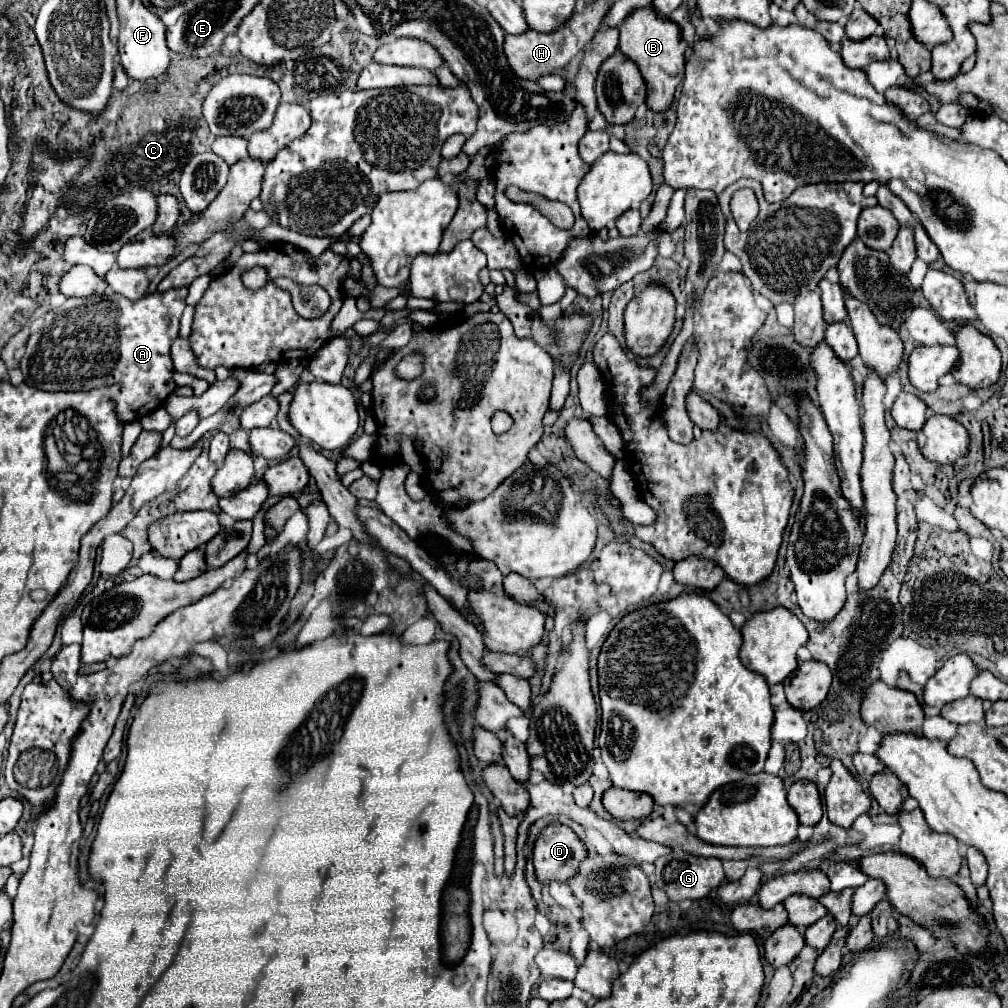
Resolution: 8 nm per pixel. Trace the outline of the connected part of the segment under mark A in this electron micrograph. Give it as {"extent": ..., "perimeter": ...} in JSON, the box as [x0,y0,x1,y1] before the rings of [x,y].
{"extent":[19,288,189,424],"perimeter":[[[173,288],[165,294],[155,292],[135,302],[115,292],[65,300],[61,308],[55,308],[45,314],[43,328],[27,340],[25,354],[19,362],[25,384],[39,390],[49,390],[49,392],[59,392],[59,390],[79,392],[79,390],[119,384],[121,390],[119,390],[117,408],[115,408],[117,418],[123,424],[141,420],[143,416],[163,406],[167,394],[175,390],[175,382],[171,376],[171,370],[173,370],[171,344],[179,334],[179,320],[185,310],[187,292],[189,292],[187,288]]]}

